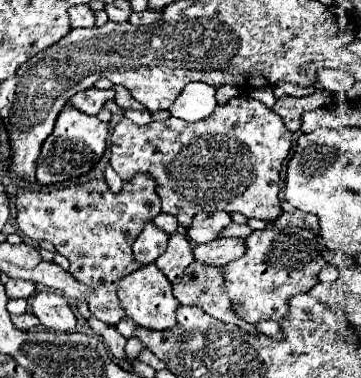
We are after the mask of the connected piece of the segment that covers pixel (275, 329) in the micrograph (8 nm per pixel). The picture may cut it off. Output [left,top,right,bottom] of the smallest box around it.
[254,321,282,339]

